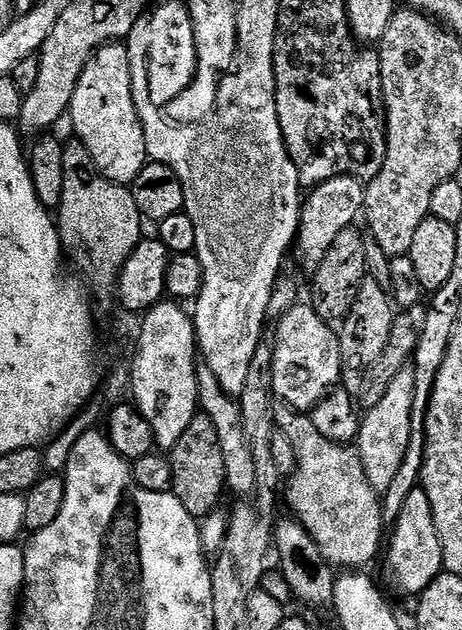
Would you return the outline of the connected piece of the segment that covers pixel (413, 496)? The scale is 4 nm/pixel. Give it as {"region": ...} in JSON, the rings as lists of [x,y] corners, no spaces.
{"region":[[[417,485],[406,497],[402,513],[391,524],[390,538],[386,543],[388,567],[392,570],[392,583],[404,595],[418,597],[444,571],[442,541],[434,523],[434,513],[430,507],[430,497],[426,497],[423,486]]]}

